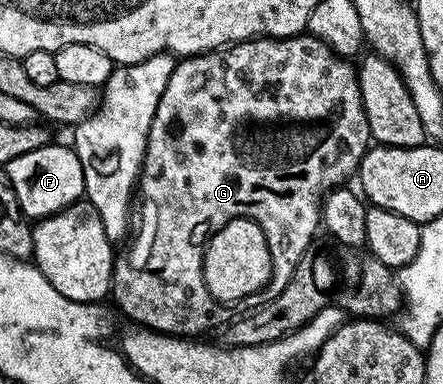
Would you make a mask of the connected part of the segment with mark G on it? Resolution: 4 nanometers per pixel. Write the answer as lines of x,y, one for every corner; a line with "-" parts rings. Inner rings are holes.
303,32
291,38
251,38
248,42
235,42
220,50
211,50
208,54
195,54
192,58
182,58
175,65
172,76
168,80
168,88
164,88
164,96
160,96
160,104
156,108
156,116
152,116
152,128
146,141
146,155
142,161
142,176
138,180
137,193
142,198
142,215
137,215
136,230
138,235
134,243
126,251
119,253
114,260
114,285
112,298
118,301
117,309
135,318
139,327
153,330
156,334
177,336
183,340
201,339
201,334
221,331
232,321
231,307
223,305
213,298
208,288
200,284
200,251
221,227
223,223
234,218
250,218
263,229
271,250
271,278
260,294
262,302
271,302
288,288
288,280
292,280
292,272
296,272
296,264
311,249
310,241
314,233
320,230
320,207
324,195
355,177
362,158
365,156
372,139
368,120
364,112
364,104
360,96
358,71
345,57
339,57
320,39
309,32

